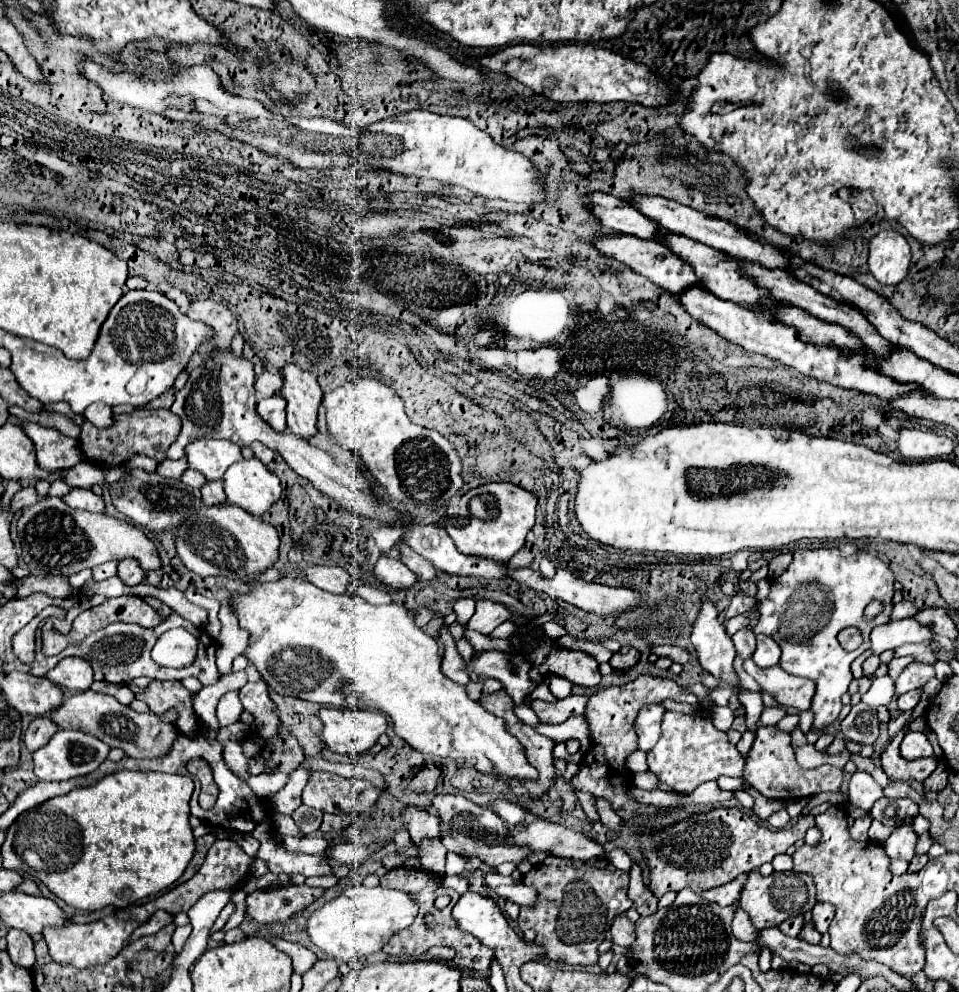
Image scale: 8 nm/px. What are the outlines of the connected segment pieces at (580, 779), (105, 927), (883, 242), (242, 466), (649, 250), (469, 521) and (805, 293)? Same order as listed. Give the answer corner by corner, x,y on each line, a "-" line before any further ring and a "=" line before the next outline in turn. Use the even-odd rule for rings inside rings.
639,676
635,682
629,682
623,686
609,686
609,688
595,690
589,696
589,708
585,708
585,718
591,726
593,744
583,754
581,764
579,764
581,770
573,778
571,786
575,790
583,790
593,796
609,800
613,810
623,820
635,820
639,816
655,814
659,808
637,804
635,800
631,800
627,796
627,790
631,788
631,780
629,780
629,770
625,766
625,758
637,750
637,734
633,732
633,722
639,714
639,708
643,708
647,704
659,704
667,698
673,698
677,702
691,704
691,706
699,704
697,696
691,692
683,692
677,682
655,678
655,676
=
105,916
101,920
89,922
89,924
65,924
65,926
53,926
45,928
43,940
49,946
49,954
61,962
61,964
73,964
75,968
89,968
89,966
103,966
111,958
115,958
125,946
131,936
131,932
137,928
137,922
123,922
113,916
=
885,230
869,238
869,272
885,286
901,284
911,264
911,248
901,232
=
257,458
231,464
223,476
227,502
245,508
253,516
267,512
281,496
279,478
=
601,236
597,240
593,240
593,244
597,246
597,250
601,250
605,256
611,256
623,264
627,264
629,268
633,268
637,274
647,276
653,284
657,284
664,290
669,290
671,294
677,292
685,292
689,288
689,284
697,284
703,288
701,278
693,272
693,268
681,260
677,254
673,254
669,248
665,248
663,244
657,242
649,242
649,240
639,240
635,236
=
491,482
467,490
457,506
449,506
441,518
443,528
457,544
457,550
473,556
487,556
509,562
525,544
527,532
535,524
537,496
509,482
=
741,262
741,264
745,266
743,270
745,270
747,274
751,274
751,276
757,280
757,284
761,284
763,288
769,288
777,300
787,302
787,304
793,304
793,306
797,306
797,308
803,308
805,312
809,312
809,314
813,314
813,316
819,316
819,320
825,320
825,322
829,322
829,324
841,324
841,326
845,326
845,330
847,330
847,332
855,332
855,336
857,336
859,340
863,340
863,344
865,344
873,354
889,356
889,352
893,352
895,344
891,344
889,340
885,340
883,336
879,336
879,332
873,328
873,324
871,324
859,310
851,308
849,304
837,302
837,300
833,300
833,298
829,298
829,296
817,292
815,288
811,288
809,284
797,280
797,278
795,278
793,274
789,274
789,272
783,272
783,270
767,270
767,268
761,268
759,264
749,264
749,262

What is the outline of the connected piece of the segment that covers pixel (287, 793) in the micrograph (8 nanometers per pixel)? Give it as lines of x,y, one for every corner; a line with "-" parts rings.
311,770
293,772
289,776
287,784
277,794
273,794
273,798
271,798
273,810
283,812
283,814
291,814
295,808
299,808
301,806
301,792
303,792
305,784
309,782
309,776
311,776

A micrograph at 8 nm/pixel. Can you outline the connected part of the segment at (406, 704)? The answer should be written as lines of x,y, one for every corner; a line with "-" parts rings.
283,576
281,580
275,582
251,582
251,590
245,594
231,594
231,610
235,612
237,620
239,620
239,628
249,632
249,646
245,650
245,658
257,668
257,672
261,674
261,678
267,682
267,686
271,690
275,690
277,694
283,696
295,696
301,700
309,700
309,702
317,702
317,704
331,704
335,708
363,708
363,710
379,710
383,714
389,714
395,726
395,734
399,738
403,738
409,746
413,746
417,752
427,754
427,756
447,756
447,758
461,758
461,760
475,760
475,768
483,774
491,774
495,778
501,778
505,782
513,782
513,780
531,780
537,778
537,770
527,762
525,752
519,744
517,738
513,738
507,730
505,730
505,720
493,716
491,712
485,712
485,708
471,700
465,692
465,686
459,686
455,682
451,682
443,672
441,672
441,656
439,656
439,646
437,640
433,640
431,636
427,636
421,628
415,626
411,612
403,606
403,604
383,604
383,606
375,606
365,602
361,596
357,594
329,594
325,590
315,588
311,582
307,582
305,578
291,578
291,576

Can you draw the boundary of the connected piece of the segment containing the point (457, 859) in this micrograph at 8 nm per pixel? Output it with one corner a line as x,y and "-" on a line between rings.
454,852
446,854
445,874
457,875
461,874
465,868
465,860

